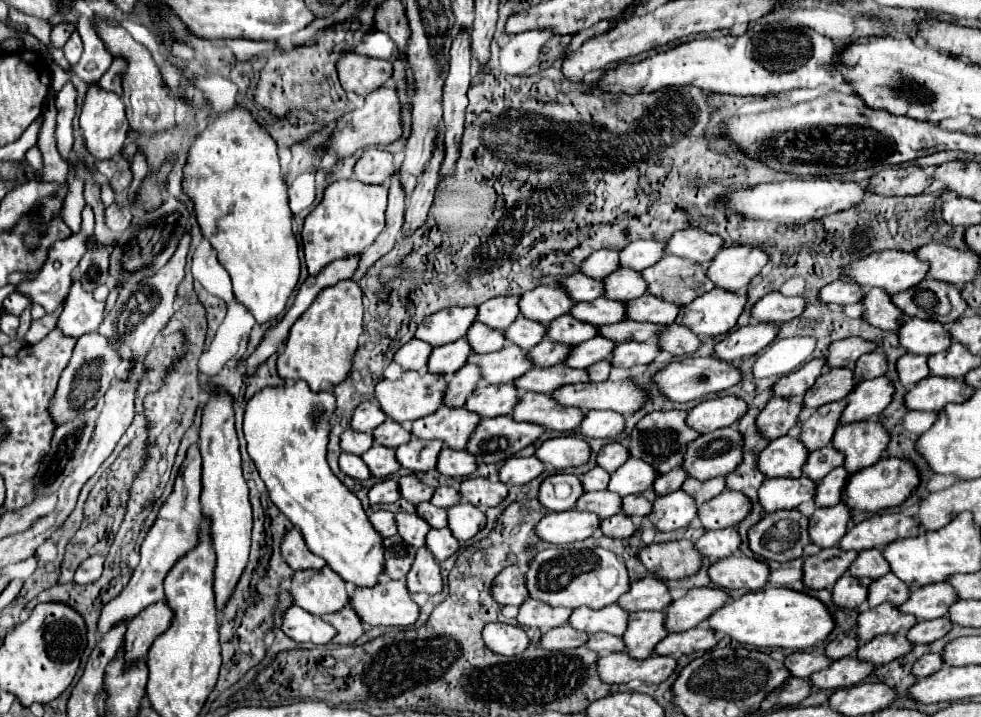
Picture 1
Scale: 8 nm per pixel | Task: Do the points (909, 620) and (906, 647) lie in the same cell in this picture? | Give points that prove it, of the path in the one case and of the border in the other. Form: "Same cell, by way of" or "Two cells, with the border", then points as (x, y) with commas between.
Two cells, with the border (859, 644), (868, 643), (868, 641), (875, 639), (876, 637), (878, 637), (878, 635), (900, 633), (907, 634)

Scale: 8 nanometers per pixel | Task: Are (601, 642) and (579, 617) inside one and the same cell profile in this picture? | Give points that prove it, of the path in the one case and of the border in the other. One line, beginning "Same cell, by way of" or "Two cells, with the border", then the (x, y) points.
Two cells, with the border (589, 635), (593, 635), (599, 632), (606, 632), (612, 635), (623, 637)

